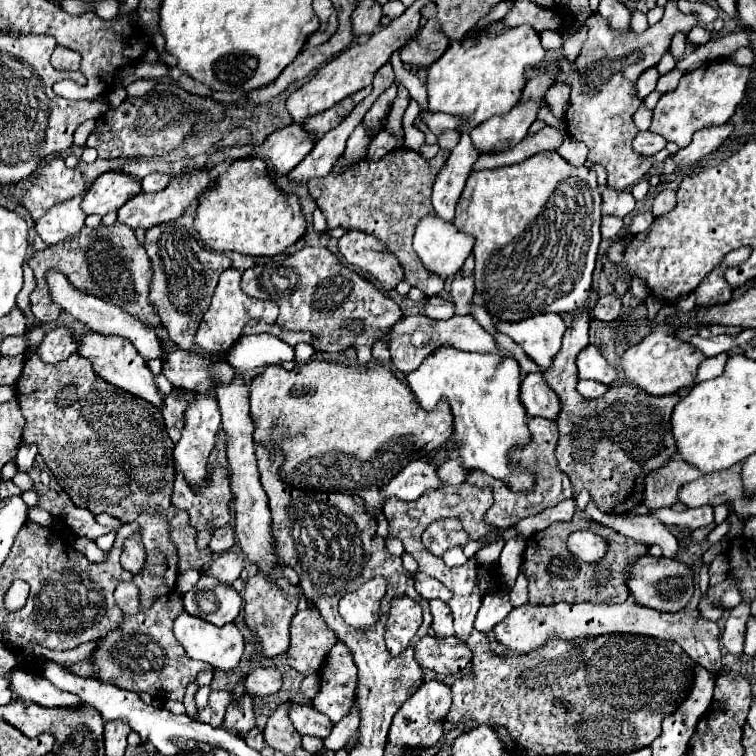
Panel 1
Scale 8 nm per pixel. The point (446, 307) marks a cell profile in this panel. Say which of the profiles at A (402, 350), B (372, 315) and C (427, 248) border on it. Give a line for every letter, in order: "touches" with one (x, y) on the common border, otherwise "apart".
A: touches (437, 319)
B: apart
C: apart

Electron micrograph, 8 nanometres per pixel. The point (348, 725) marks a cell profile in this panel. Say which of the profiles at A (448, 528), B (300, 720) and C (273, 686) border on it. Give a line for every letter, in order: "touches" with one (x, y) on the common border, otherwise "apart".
A: apart
B: touches (330, 732)
C: apart

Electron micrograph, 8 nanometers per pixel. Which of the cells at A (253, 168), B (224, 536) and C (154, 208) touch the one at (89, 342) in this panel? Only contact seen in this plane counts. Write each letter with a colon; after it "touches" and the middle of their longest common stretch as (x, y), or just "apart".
A: apart
B: apart
C: apart

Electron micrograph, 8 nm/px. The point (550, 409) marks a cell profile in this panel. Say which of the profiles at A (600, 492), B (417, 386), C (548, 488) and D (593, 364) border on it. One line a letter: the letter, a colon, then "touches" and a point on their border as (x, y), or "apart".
A: touches (554, 393)
B: touches (520, 398)
C: touches (542, 417)
D: apart

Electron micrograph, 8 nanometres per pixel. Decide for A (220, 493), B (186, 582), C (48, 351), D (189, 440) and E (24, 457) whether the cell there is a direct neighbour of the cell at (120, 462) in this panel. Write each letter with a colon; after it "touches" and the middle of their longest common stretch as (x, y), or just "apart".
A: touches (186, 513)
B: touches (189, 569)
C: touches (52, 363)
D: touches (173, 457)
E: touches (34, 443)

